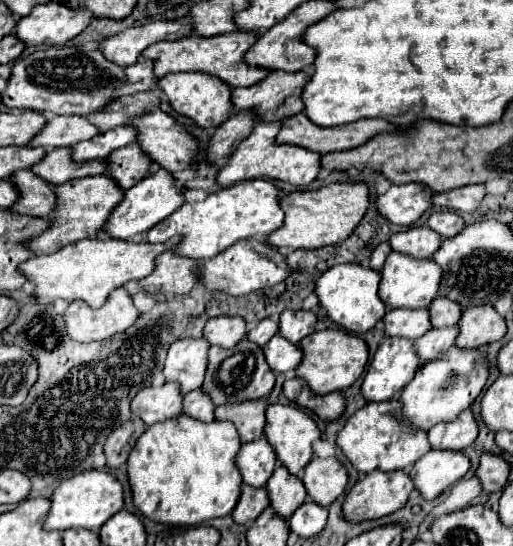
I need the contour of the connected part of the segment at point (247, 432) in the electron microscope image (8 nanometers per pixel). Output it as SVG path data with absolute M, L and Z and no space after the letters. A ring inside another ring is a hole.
M261 397L261 399L235 403L235 405L219 405L215 415L219 421L223 419L233 421L241 441L249 443L249 441L255 441L257 437L263 437L267 407L269 407L267 397Z

